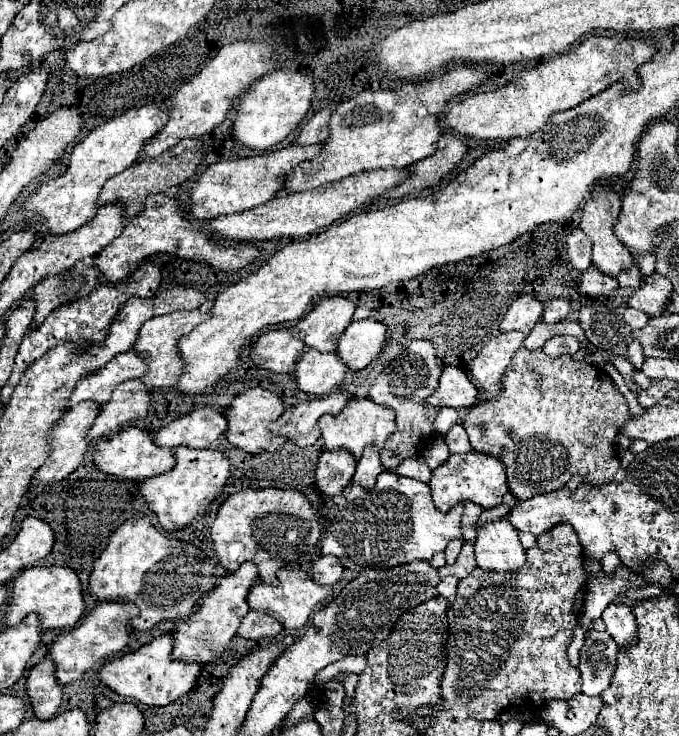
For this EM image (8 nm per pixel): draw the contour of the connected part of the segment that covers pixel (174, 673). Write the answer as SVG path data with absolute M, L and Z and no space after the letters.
M170 634L154 638L150 644L140 646L136 652L128 652L108 664L98 668L98 676L102 684L114 690L120 696L128 696L146 706L166 706L176 698L190 692L196 686L196 678L200 674L198 664L186 664L180 660L172 660L172 642Z

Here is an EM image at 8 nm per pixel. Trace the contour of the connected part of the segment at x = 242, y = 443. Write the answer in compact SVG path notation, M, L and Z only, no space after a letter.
M252 388L246 390L242 394L238 394L230 406L226 408L224 416L228 420L228 430L226 430L226 438L232 446L248 452L248 454L258 454L258 452L274 452L274 448L280 448L284 444L284 440L280 436L270 436L270 422L274 422L280 414L284 412L284 404L282 400L272 394L270 390L264 388Z

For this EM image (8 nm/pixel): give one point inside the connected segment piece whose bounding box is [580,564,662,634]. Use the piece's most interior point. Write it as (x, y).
(622, 582)

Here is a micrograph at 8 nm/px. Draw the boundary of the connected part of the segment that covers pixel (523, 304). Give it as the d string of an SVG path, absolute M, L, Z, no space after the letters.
M520 296L510 304L504 320L500 322L500 330L502 332L520 330L524 334L530 334L534 324L542 318L542 310L544 310L542 302L536 300L534 296Z

